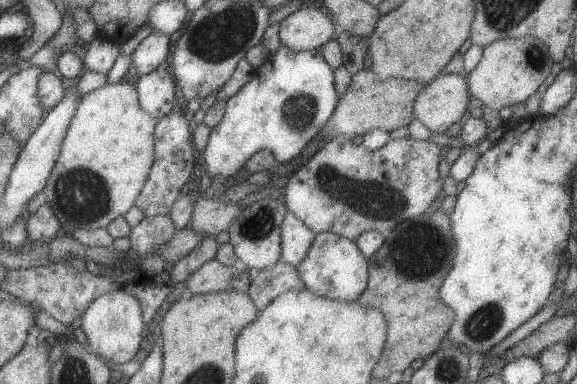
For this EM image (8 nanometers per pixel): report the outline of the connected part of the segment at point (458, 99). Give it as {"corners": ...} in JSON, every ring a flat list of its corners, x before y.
{"corners":[[443,74,419,90,412,109,415,118,430,132,442,133,452,123,463,120,470,97,465,79]]}

